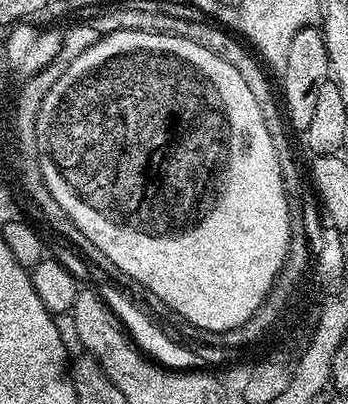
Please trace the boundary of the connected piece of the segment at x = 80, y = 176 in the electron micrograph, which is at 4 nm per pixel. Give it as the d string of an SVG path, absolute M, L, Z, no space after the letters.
M112 30L109 34L101 34L87 52L71 60L59 80L55 80L41 101L37 128L39 167L46 188L55 200L59 200L59 208L67 212L75 228L79 228L79 232L83 232L83 236L87 236L117 270L122 270L130 283L138 282L155 292L167 308L179 312L179 316L192 326L220 334L242 326L263 304L289 257L291 207L285 195L285 178L281 175L283 163L277 159L267 124L263 124L263 112L259 112L251 88L247 88L235 64L227 64L223 56L215 56L215 52L203 44L174 34L159 34L155 30Z

